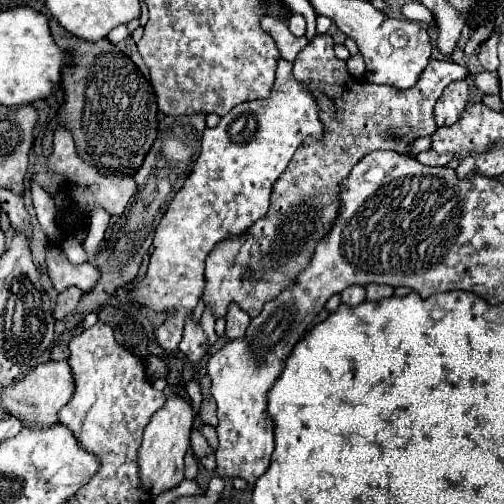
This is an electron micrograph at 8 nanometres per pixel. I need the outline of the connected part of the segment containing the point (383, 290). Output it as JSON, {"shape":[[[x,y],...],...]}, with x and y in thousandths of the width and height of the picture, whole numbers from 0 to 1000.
{"shape":[[[726,565],[726,593],[730,597],[754,597],[766,589],[778,589],[782,573],[774,565]]]}

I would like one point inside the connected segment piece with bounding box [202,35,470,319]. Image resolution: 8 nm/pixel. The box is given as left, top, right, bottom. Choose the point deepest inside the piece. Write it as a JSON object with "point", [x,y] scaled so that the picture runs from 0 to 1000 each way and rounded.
{"point":[710,232]}

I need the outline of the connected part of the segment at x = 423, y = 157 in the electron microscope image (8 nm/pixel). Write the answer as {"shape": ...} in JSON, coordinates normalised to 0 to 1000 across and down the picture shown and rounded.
{"shape":[[[849,296],[849,300],[837,300],[837,304],[829,304],[825,308],[825,315],[833,319],[833,323],[841,323],[841,327],[889,327],[893,323],[893,315],[897,315],[897,304],[865,304],[861,296]]]}

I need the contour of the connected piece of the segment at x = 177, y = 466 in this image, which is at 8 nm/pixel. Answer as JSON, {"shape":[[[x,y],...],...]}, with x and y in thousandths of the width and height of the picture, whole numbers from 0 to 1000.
{"shape":[[[341,784],[294,839],[286,855],[286,875],[274,895],[274,927],[282,970],[294,974],[302,986],[313,986],[317,978],[345,970],[365,950],[365,899],[373,895],[377,883],[381,839],[385,839],[381,804],[377,796],[365,796],[353,784]]]}

